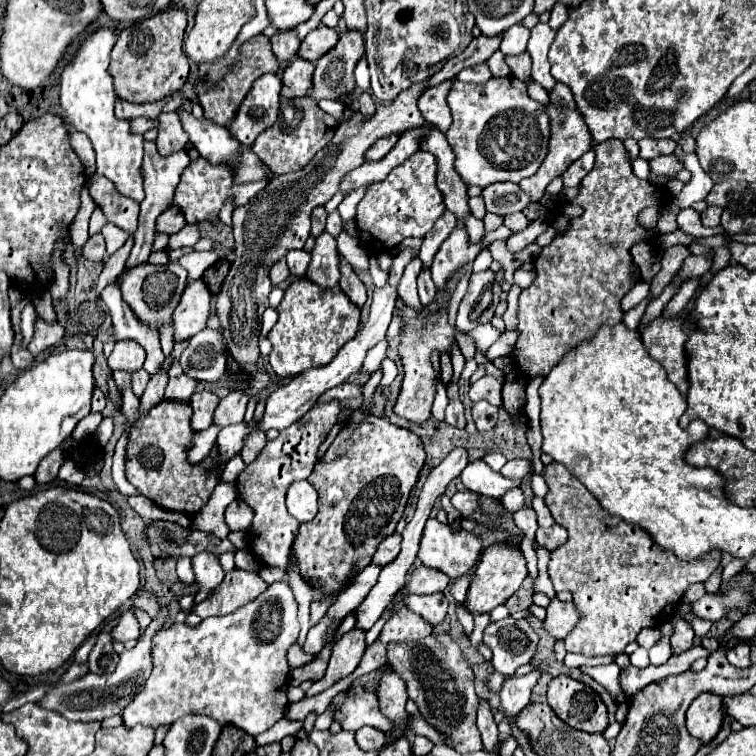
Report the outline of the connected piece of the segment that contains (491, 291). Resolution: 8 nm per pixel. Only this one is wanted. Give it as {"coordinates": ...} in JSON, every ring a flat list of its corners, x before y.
{"coordinates":[[488,270,472,274,468,292,458,308,458,320,456,320,458,330,468,332,478,324,490,322,500,302,500,294,502,288,494,280,494,274,488,274]]}

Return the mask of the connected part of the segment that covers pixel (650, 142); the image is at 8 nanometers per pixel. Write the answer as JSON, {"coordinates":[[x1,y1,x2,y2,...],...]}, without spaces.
{"coordinates":[[644,138,638,142,640,146,640,158,652,160,664,154,672,154,676,148,676,142,672,138,664,138,664,140,656,140,656,138]]}

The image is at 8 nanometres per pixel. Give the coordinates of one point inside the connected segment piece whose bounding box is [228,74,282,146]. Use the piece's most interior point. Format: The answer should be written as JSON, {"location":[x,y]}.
{"location":[259,111]}

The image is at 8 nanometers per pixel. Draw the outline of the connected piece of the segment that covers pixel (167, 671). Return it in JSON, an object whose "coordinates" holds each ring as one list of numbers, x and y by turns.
{"coordinates":[[286,580,274,582,260,594,256,600,244,604,228,616,216,616,202,620,198,626,190,628,188,624,174,624,168,630,158,630,152,638,152,664,154,670,146,680,144,690,124,708,122,720,124,726,154,726,174,724,184,714,208,714,216,718,222,726,234,724,236,728,256,736,270,726,274,726,286,706,286,684,288,684,288,660,286,652,296,642,300,624,296,620,296,600,292,588]]}

